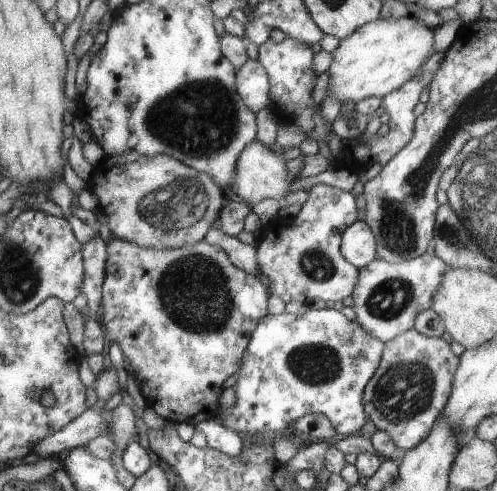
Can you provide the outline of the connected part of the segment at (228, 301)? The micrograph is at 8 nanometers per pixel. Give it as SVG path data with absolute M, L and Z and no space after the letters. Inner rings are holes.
M112 238L105 244L105 277L101 286L102 296L100 301L101 315L97 317L99 324L104 326L109 342L115 342L120 350L124 362L134 371L134 379L139 387L139 394L145 400L147 407L155 411L165 421L172 423L188 423L191 427L196 422L214 419L217 414L218 398L223 388L221 384L228 376L236 373L241 366L241 356L249 343L251 332L255 326L267 315L268 292L264 284L258 280L256 275L246 274L231 264L225 252L220 248L207 245L200 241L196 244L185 244L179 248L146 248L137 246L133 242L125 242L119 238Z

